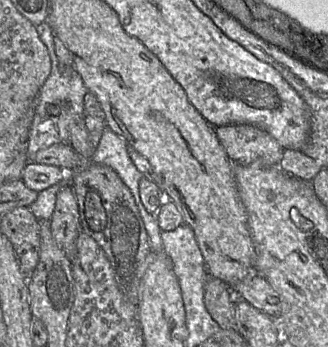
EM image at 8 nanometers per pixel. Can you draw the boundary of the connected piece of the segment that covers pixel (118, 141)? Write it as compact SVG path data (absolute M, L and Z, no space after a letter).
M106 127L91 161L114 170L132 193L138 207L141 205L139 183L143 175L132 162L128 148L124 139Z

